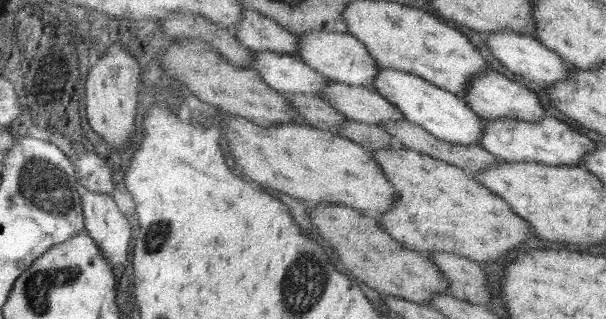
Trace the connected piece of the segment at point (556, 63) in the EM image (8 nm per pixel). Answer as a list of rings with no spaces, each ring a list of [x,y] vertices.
[[[510,31],[489,32],[485,44],[493,56],[505,66],[506,70],[521,77],[524,87],[530,88],[541,96],[545,96],[543,92],[551,83],[567,79],[567,73],[572,70],[572,67],[558,53],[546,49],[545,45],[539,44],[532,36],[519,35],[517,32]]]

